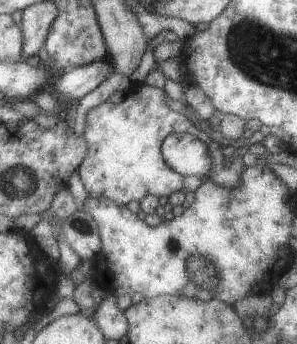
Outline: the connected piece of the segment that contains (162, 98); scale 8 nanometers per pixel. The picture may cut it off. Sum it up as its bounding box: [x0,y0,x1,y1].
[78,83,224,206]

